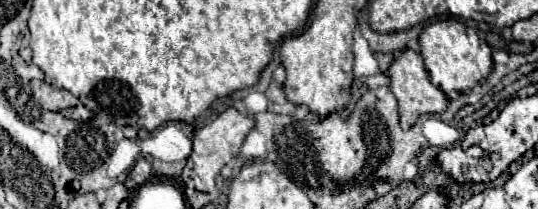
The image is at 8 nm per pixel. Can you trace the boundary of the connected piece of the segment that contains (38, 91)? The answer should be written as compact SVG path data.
M32 80L30 88L32 88L32 98L42 108L52 110L52 112L62 112L66 108L72 108L72 106L80 104L80 100L76 96L72 96L68 90L58 90L44 80Z

